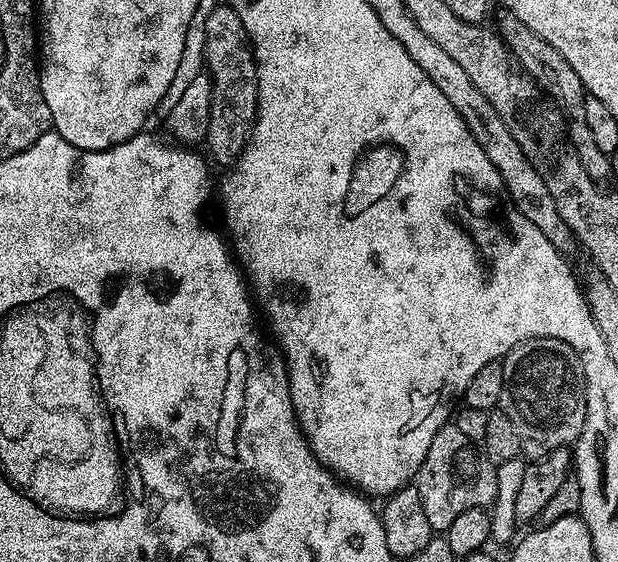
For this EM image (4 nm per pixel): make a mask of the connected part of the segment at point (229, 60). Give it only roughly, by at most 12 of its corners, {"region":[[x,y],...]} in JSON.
{"region":[[220,2],[206,22],[206,148],[235,164],[256,122],[256,55]]}

